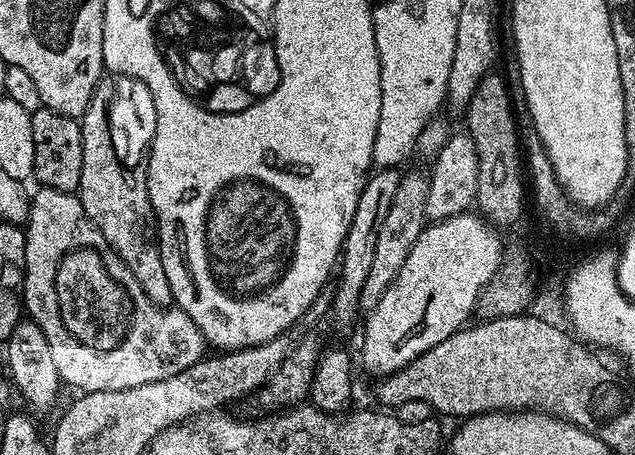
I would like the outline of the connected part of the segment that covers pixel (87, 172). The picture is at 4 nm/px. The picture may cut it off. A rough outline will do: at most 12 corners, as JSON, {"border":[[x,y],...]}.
{"border":[[114,84],[80,118],[84,214],[159,306],[171,303],[152,202],[116,156]]}

